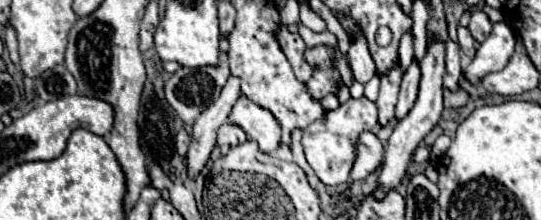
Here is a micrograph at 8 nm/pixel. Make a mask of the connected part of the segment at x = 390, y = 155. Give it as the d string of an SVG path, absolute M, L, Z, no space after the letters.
M429 38L427 52L419 64L421 64L419 94L417 94L417 100L415 100L413 108L409 110L409 114L403 120L399 120L399 124L393 128L393 134L387 140L385 162L383 162L381 174L379 174L379 186L373 190L373 194L377 194L377 198L381 198L381 194L385 194L387 190L393 190L401 182L401 178L407 174L407 166L411 162L415 148L437 126L441 112L443 112L443 94L441 94L443 80L441 78L445 74L445 44L439 38Z

